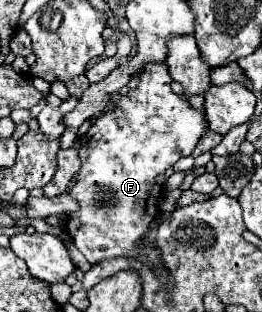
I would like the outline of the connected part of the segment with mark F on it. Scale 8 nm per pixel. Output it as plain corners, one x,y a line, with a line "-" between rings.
167,62
145,66
139,72
139,86
135,90
129,90
127,96
121,96
119,92
111,94
115,108
103,112
95,120
91,130
79,138
81,170
69,194
79,202
81,208
69,216
65,226
69,236
73,238
73,244
87,258
89,264
95,264
111,256
137,256
143,262
151,262
159,268
159,260
161,260
159,250
151,246
139,246
141,238
149,232
149,224
157,214
157,206
161,198
161,186
155,182
155,176
163,174
179,158
189,156
197,146
199,138
209,130
205,114
201,110
195,110
187,98
177,96
171,90
171,82
173,78
167,72

